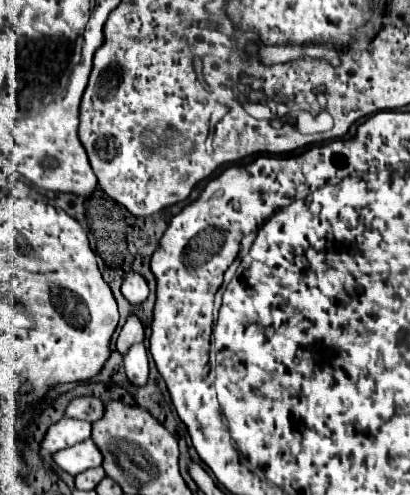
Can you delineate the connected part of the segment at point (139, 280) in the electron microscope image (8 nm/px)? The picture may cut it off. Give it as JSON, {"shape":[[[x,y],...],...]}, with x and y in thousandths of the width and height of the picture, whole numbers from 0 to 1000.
{"shape":[[[315,552],[300,568],[295,592],[320,616],[344,616],[363,596],[363,580],[359,580],[359,568],[339,552]]]}

